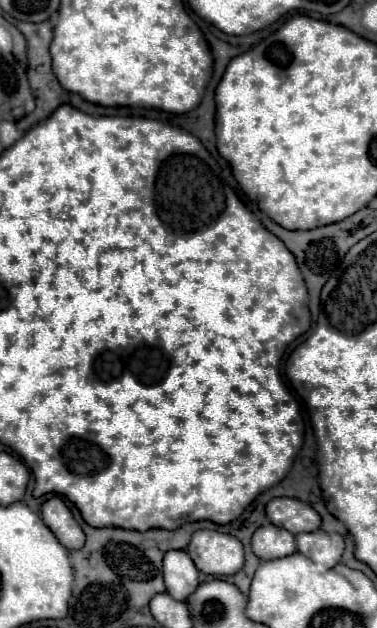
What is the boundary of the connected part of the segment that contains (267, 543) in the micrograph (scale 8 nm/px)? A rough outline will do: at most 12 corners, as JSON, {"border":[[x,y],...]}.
{"border":[[261,526],[251,548],[261,560],[297,552],[295,536],[279,526]]}

